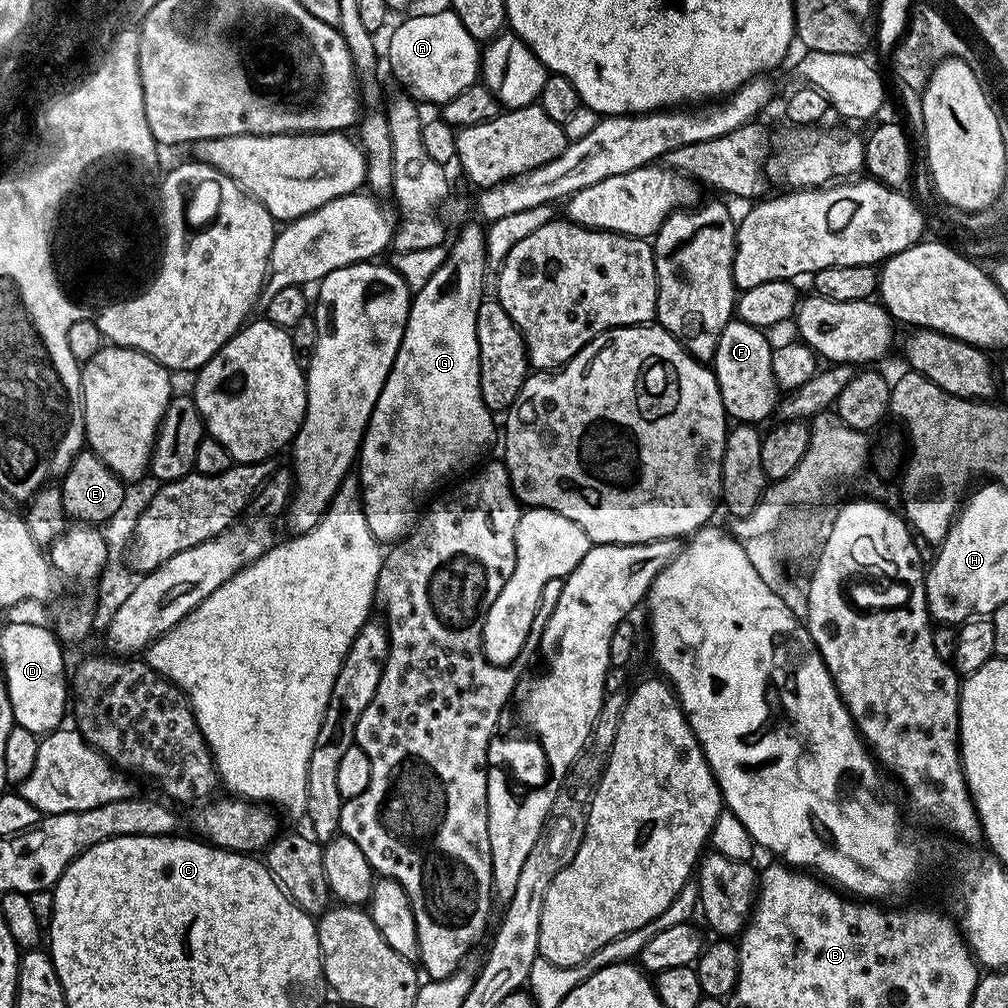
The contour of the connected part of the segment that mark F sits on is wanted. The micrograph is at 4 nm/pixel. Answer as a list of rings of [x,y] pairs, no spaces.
[[[738,318],[729,320],[718,338],[718,350],[714,371],[718,390],[722,394],[724,410],[733,421],[742,424],[759,425],[759,420],[771,417],[778,403],[778,389],[774,372],[770,370],[773,341],[768,341],[763,331]]]

